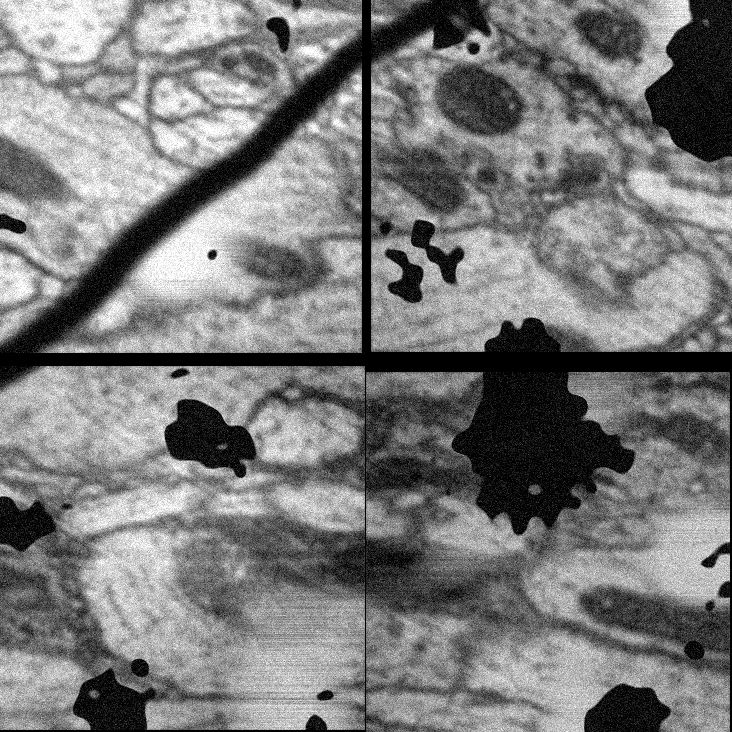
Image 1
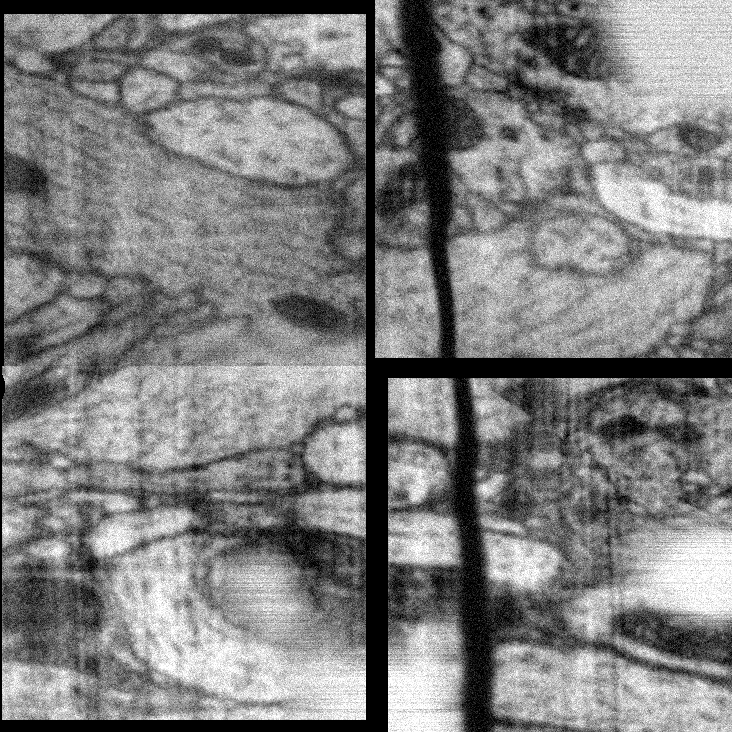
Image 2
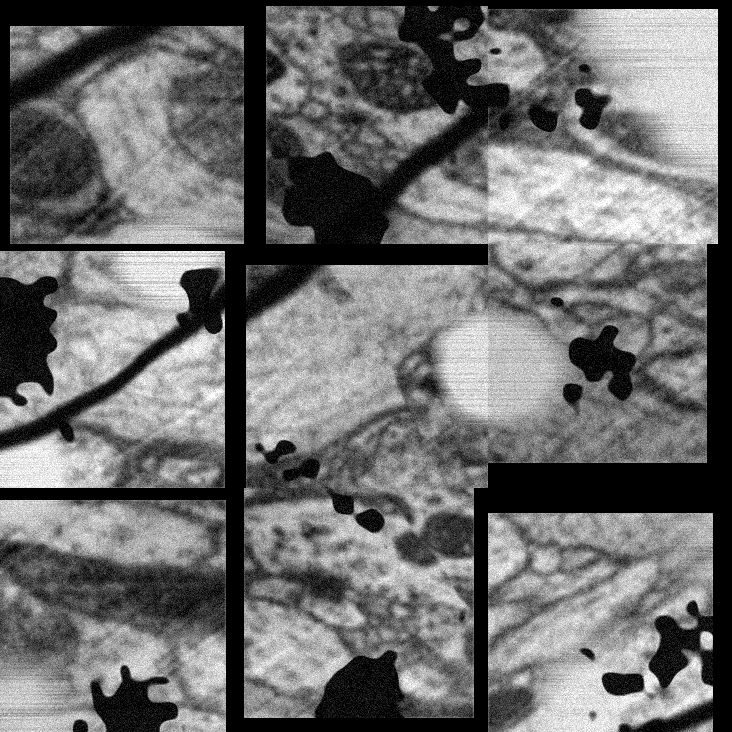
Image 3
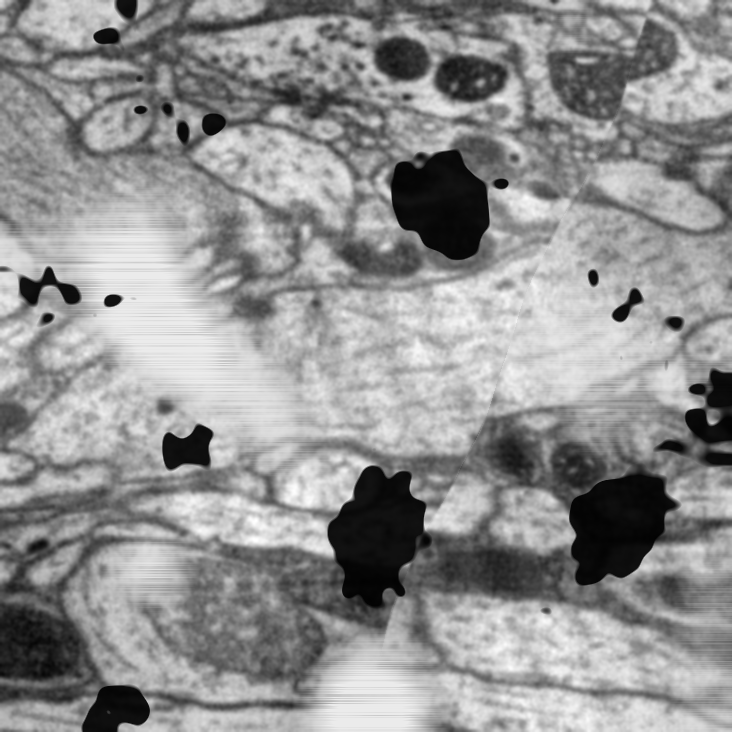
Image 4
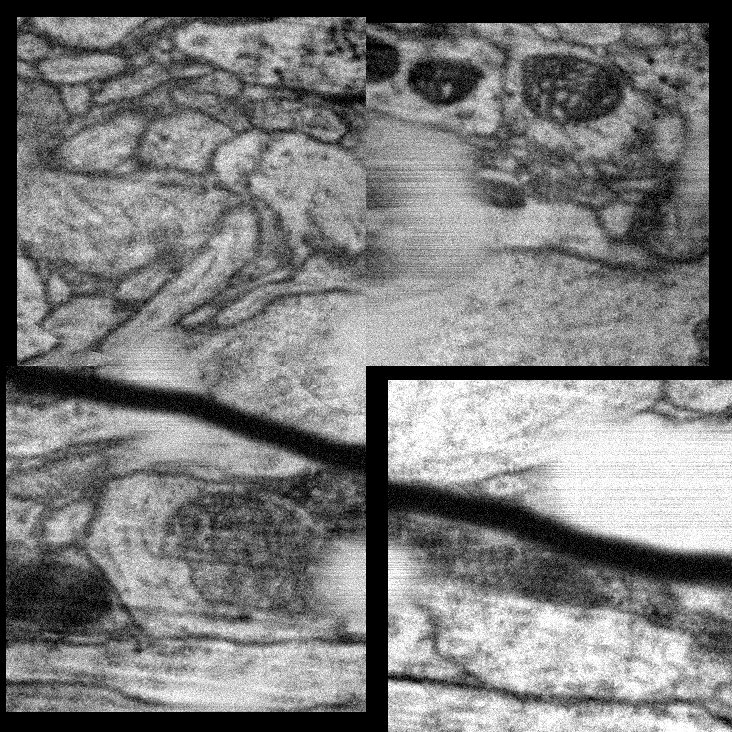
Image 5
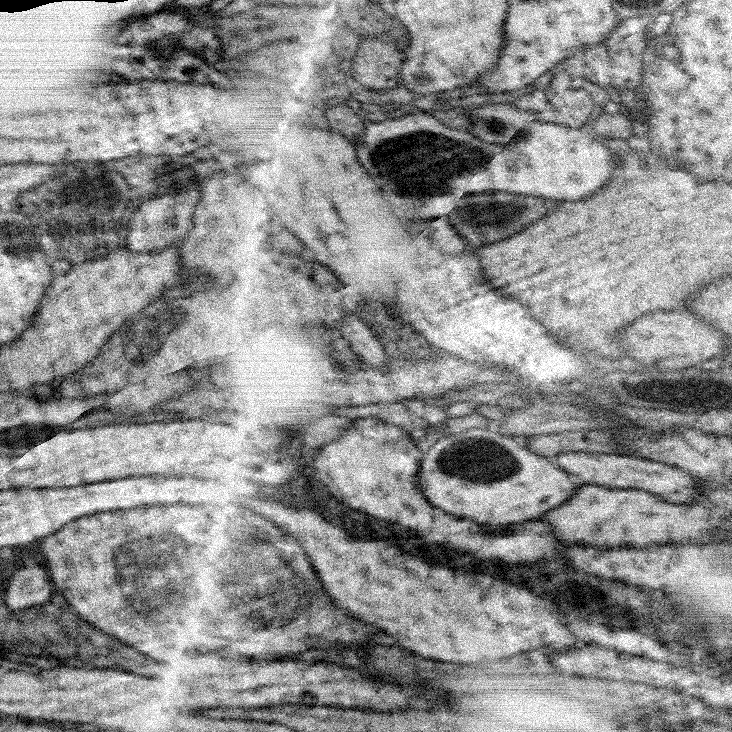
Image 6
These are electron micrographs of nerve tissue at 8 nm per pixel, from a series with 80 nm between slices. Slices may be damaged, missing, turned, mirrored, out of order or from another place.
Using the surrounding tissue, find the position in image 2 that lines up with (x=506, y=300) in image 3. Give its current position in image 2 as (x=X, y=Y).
(x=20, y=61)

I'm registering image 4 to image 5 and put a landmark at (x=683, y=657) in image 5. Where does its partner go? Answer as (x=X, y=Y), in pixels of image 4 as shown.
(x=648, y=653)

